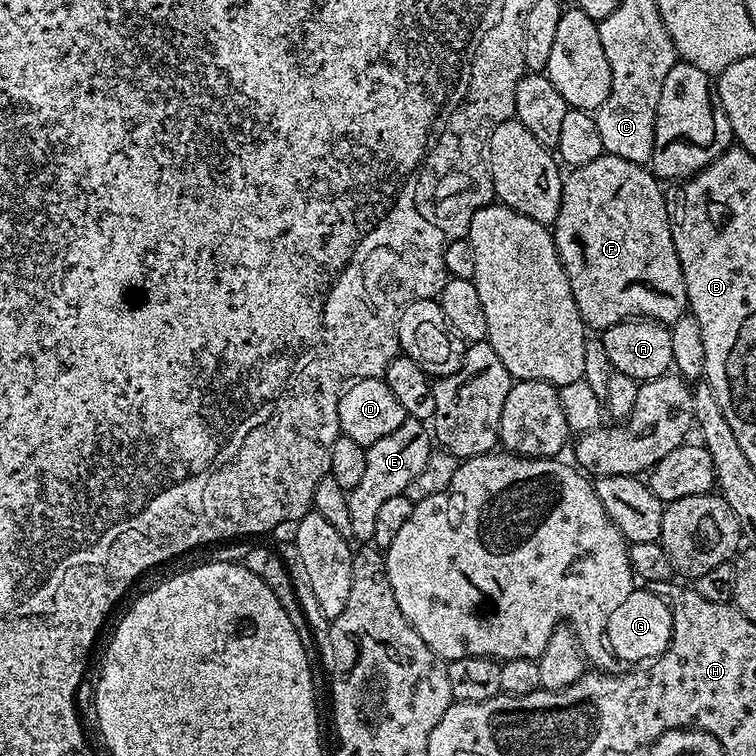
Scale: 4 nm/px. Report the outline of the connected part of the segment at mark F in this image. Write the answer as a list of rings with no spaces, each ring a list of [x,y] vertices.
[[[607,154],[594,158],[594,162],[586,162],[586,166],[571,169],[563,181],[554,225],[556,249],[585,325],[603,330],[623,320],[647,318],[671,326],[682,319],[689,311],[688,295],[661,181],[645,165]]]

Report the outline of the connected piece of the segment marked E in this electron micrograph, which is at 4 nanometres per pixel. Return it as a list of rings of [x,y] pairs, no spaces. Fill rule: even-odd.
[[[406,418],[394,434],[386,434],[386,438],[378,438],[368,447],[366,454],[366,471],[363,477],[358,481],[358,486],[354,486],[348,492],[348,505],[350,506],[350,530],[352,531],[351,539],[356,542],[371,541],[374,534],[374,518],[378,518],[378,509],[395,496],[403,496],[408,491],[410,482],[414,482],[414,477],[426,466],[426,462],[433,455],[434,436],[430,431],[429,425],[423,420],[413,420]]]

